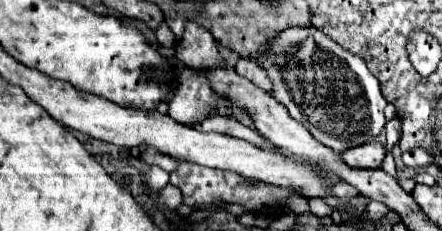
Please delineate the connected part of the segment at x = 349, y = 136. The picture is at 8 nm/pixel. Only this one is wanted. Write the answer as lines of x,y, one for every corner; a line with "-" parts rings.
291,26
267,42
267,54
255,58
273,84
273,96
319,142
343,152
373,140
385,126
385,98
379,80
367,70
363,56
343,48
313,26

